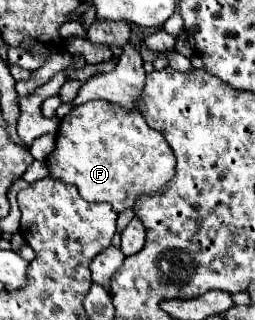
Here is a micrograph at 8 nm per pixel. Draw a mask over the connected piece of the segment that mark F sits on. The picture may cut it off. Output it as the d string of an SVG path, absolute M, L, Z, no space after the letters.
M90 101L76 109L72 109L60 123L56 147L46 159L46 167L50 171L48 177L72 183L78 187L80 195L92 203L110 203L116 213L124 209L134 209L138 197L158 193L176 173L176 157L170 145L164 141L162 133L152 131L144 117L134 111L124 111L106 101Z

